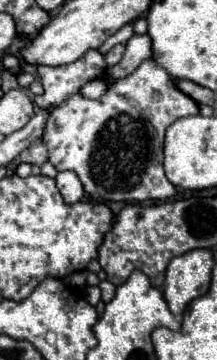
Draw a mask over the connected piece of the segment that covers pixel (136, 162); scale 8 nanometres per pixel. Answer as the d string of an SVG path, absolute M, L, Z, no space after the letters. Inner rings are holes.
M90 50L90 54L84 54L72 64L36 66L44 94L36 96L34 102L40 108L54 106L46 124L46 134L42 138L42 142L48 146L50 162L56 170L76 172L84 184L84 190L94 198L122 202L172 198L176 188L168 182L162 170L164 132L176 118L198 114L198 104L180 92L168 72L156 66L152 60L144 60L130 76L112 84L104 94L104 100L82 98L78 94L80 86L104 70L106 62L98 50ZM136 82L140 84L140 90ZM170 90L172 98L168 98Z

